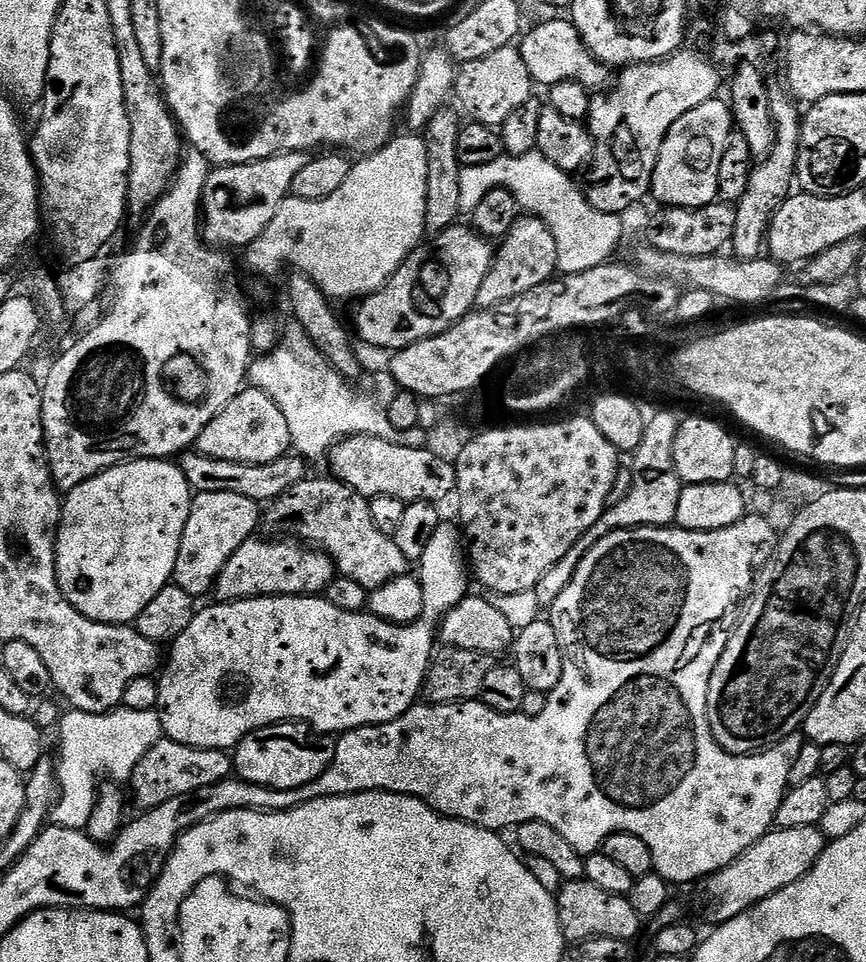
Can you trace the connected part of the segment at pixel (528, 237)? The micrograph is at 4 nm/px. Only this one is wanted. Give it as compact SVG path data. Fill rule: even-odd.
M520 214L507 236L499 241L496 248L496 261L492 263L490 274L486 274L486 282L482 282L482 290L478 290L476 308L493 308L502 302L510 302L510 298L518 298L518 294L526 294L526 290L534 290L534 286L542 286L547 280L553 279L557 272L558 242L554 242L554 234L544 220L536 216Z

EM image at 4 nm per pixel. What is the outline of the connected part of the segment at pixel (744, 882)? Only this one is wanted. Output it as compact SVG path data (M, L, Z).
M819 827L776 828L767 832L733 864L707 877L708 916L713 920L711 923L719 926L727 920L738 918L738 914L770 898L770 894L790 886L790 882L798 882L798 878L805 876L815 866L825 847L826 841Z

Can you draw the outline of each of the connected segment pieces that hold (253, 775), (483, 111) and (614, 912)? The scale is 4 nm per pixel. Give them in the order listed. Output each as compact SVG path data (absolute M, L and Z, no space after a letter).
M303 722L271 724L246 734L246 738L242 738L242 742L236 745L234 772L239 779L258 786L278 790L301 788L314 782L314 778L318 778L318 774L330 766L335 749L335 743L327 735L313 730Z
M513 46L497 50L486 58L478 58L475 62L466 62L456 70L455 99L460 99L459 107L469 112L471 119L478 124L485 124L499 129L501 124L523 106L527 100L533 99L534 81L526 62L522 58L519 47Z
M585 879L565 880L560 891L555 893L555 898L560 929L565 941L579 942L610 938L632 942L640 932L642 917L634 911L634 906L630 906L628 898L618 894L609 894L608 891L594 886L594 882Z

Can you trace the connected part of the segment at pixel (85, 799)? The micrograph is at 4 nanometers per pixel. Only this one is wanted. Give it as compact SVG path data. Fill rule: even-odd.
M121 706L111 712L103 712L102 714L90 714L89 712L72 710L60 720L58 725L60 756L58 755L58 763L56 765L58 799L51 815L51 819L59 827L87 829L98 791L96 772L105 772L108 775L105 777L111 778L116 782L131 781L134 766L138 766L138 762L142 762L142 758L152 748L149 746L148 740L152 740L152 732L156 732L156 715L155 711L130 710Z

